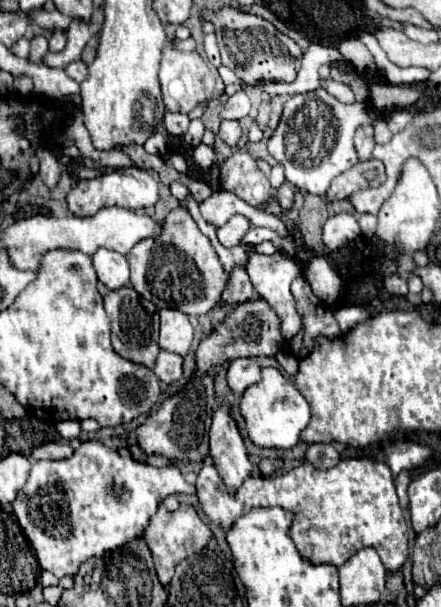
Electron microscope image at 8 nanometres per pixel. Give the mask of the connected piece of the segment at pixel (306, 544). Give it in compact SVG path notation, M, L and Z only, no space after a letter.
M341 459L333 469L315 469L301 463L285 475L277 477L247 477L235 495L227 495L223 479L211 463L197 475L197 499L205 515L223 531L229 531L241 515L253 507L281 507L293 513L289 537L299 555L315 565L341 567L355 551L373 547L385 569L397 573L407 559L407 521L399 507L391 469L375 459Z

